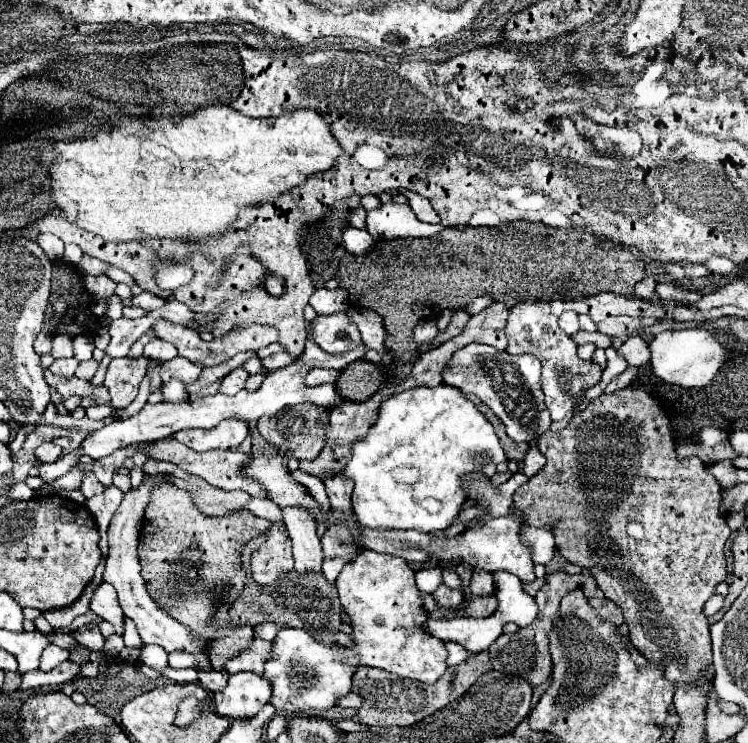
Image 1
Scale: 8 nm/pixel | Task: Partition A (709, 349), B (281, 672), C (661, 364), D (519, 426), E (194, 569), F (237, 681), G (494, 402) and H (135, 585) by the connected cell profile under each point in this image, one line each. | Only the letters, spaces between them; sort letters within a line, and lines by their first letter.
A C
B
D G
E
F
H

